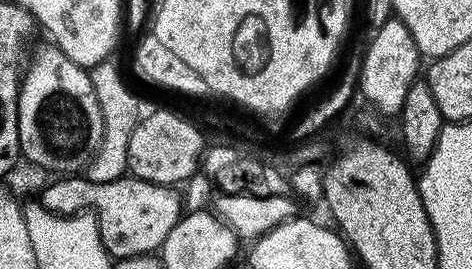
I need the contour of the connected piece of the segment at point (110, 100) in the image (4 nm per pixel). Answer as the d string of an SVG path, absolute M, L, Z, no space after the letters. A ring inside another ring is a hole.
M109 59L91 66L89 70L91 86L94 87L99 110L102 111L104 137L99 151L92 157L86 167L86 176L92 184L112 182L125 176L128 165L130 135L133 134L133 129L142 116L142 108L140 109L137 97L126 87L113 63L114 61Z

